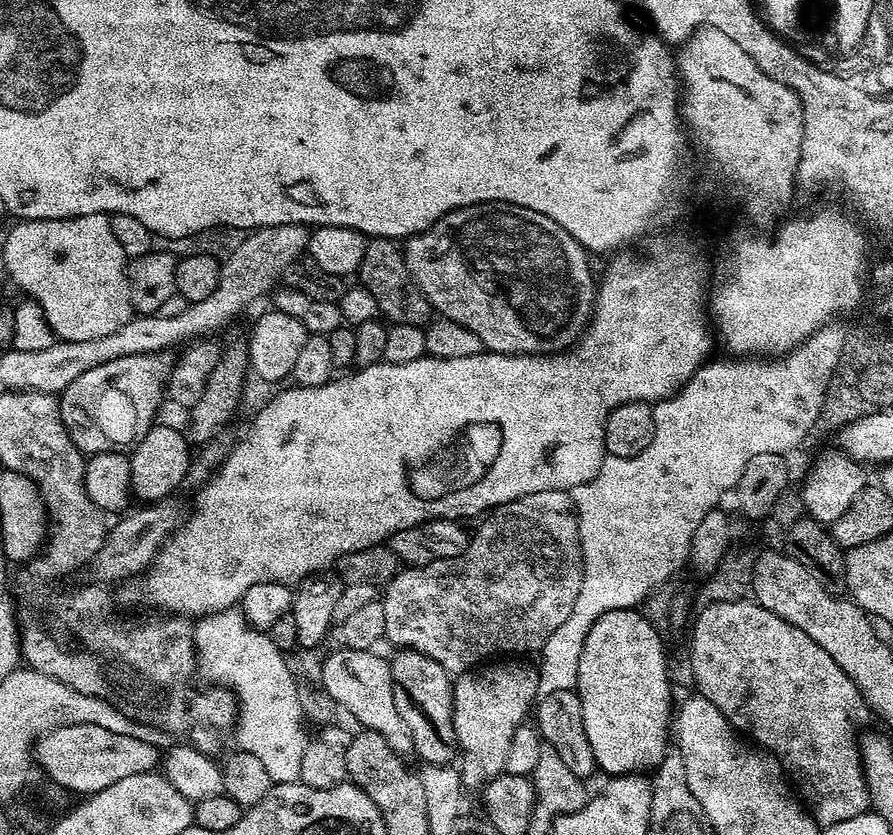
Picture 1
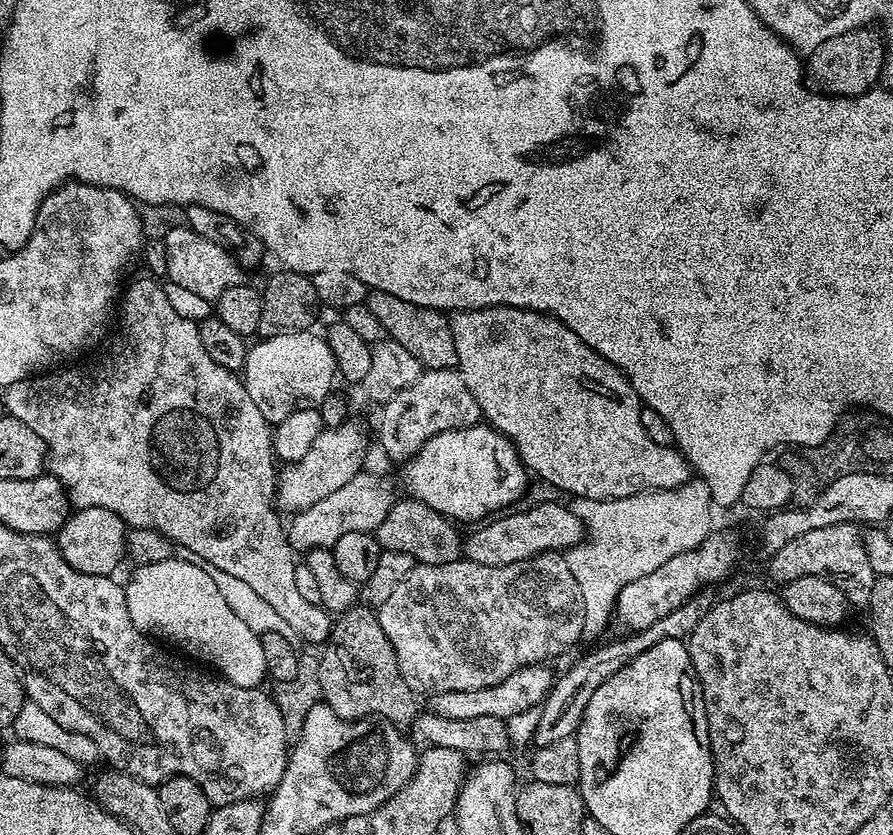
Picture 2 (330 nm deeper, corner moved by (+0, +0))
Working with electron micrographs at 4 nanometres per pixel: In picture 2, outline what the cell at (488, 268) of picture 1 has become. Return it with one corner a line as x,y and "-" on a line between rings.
507,304
497,308
471,308
468,312
451,313
450,323
454,334
454,350
458,350
456,368
462,374
466,386
470,386
470,394
480,407
481,417
497,432
501,432
520,456
520,461
533,477
541,476
548,484
553,484
560,492
569,492
569,497
581,500
617,500
627,496
636,496
639,492
659,492
684,487
690,480
690,465
675,447
659,448
650,442
646,429
642,427
642,407
640,398
632,388
632,383
622,375
606,358
599,356
574,330
570,330
561,320
542,312
534,312
530,308
509,308

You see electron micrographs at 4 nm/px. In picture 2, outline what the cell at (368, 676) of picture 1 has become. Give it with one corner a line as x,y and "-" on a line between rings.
152,278
147,279
136,280
132,285
130,285
131,283
127,285
122,296
124,321
120,324
120,333
117,334
112,349
97,364
88,364
85,368
65,367
63,370
56,370
51,374
37,374
29,376
22,382
7,385
5,392
8,393
4,396
4,404
8,407
5,408
7,415
18,418
18,422
30,426
30,430
34,430
34,434
38,434
38,438
42,438
46,449
47,471
60,479
62,486
68,491
68,502
73,509
114,510
114,514
118,514
118,518
122,518
129,529
154,530
172,541
173,545
180,547
181,544
186,551
194,552
197,559
203,561
205,565
211,566
217,573
233,576
246,582
246,586
250,586
250,590
254,590
254,594
258,594
258,598
262,598
262,602
274,606
275,612
280,617
286,618
293,637
301,636
302,639
309,640
312,644
323,645
332,633
333,617
319,604
306,602
306,598
302,598
302,594
298,591
298,585
294,582
294,570
298,560
297,557
292,557
294,549
291,542
288,541
285,525
283,523
280,525
282,516
274,503
278,479
278,460
272,451
273,425
268,424
266,418
262,418
258,406
254,406
250,394
246,394
243,379
237,373
226,370
226,366
218,366
218,362
214,362
210,359
210,354
206,354
206,349
202,346
199,323
178,315
166,299
164,284

